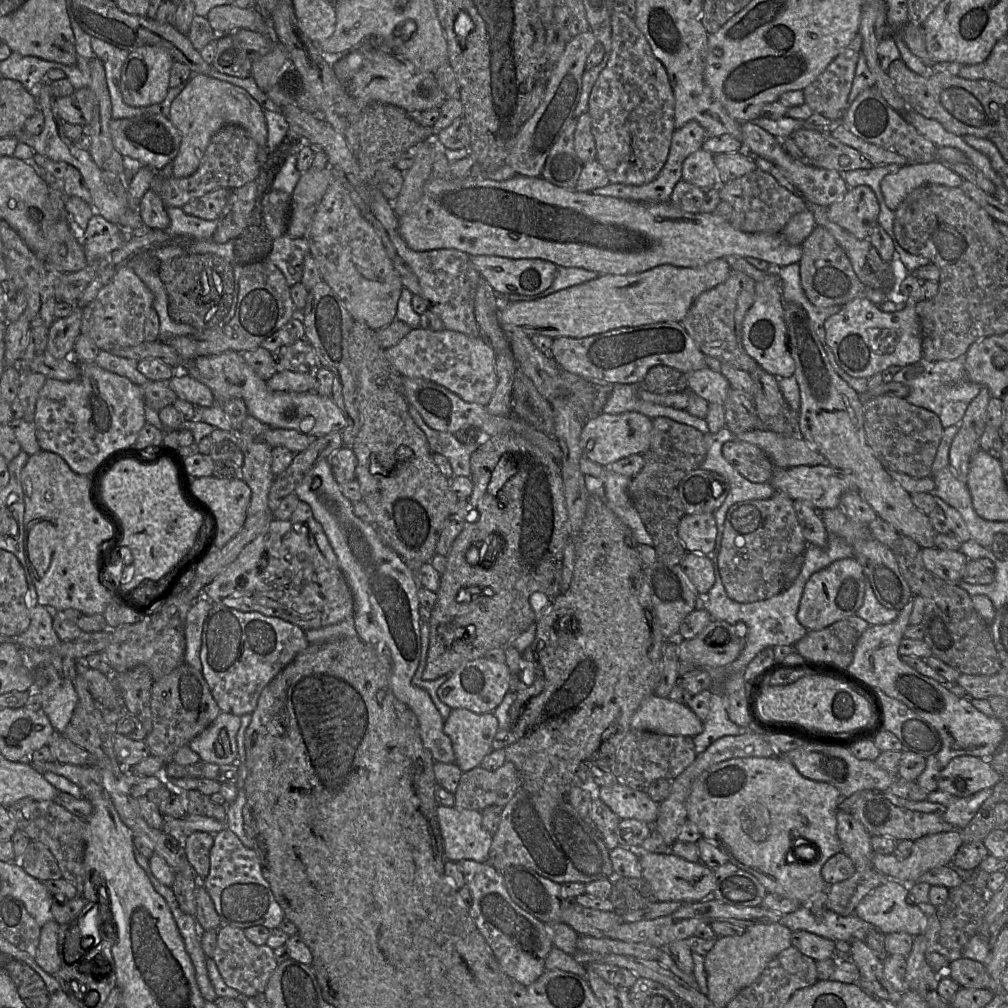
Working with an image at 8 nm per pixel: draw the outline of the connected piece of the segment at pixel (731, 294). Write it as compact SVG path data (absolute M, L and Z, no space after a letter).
M731 269L727 280L703 292L680 322L705 356L717 358L737 369L753 372L759 367L745 351L742 343L743 320L754 303L756 282L748 275Z

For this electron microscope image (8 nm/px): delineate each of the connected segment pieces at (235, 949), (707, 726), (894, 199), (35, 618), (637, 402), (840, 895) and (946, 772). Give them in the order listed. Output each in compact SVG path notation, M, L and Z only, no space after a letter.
M220 926L216 931L217 940L213 951L214 961L224 982L231 988L248 997L262 995L268 980L278 966L274 950L257 945L246 938L243 929L233 926Z
M712 691L711 700L710 700L710 710L709 714L705 721L703 721L703 731L693 737L693 742L695 745L695 752L698 754L704 752L714 741L723 737L723 736L736 736L739 735L743 730L750 729L742 729L734 722L732 722L727 714L725 708L725 699L722 694L718 692Z
M939 161L924 164L908 164L896 173L886 175L881 181L881 190L886 205L895 211L905 197L925 184L960 187L962 177Z
M28 584L29 589L26 594L26 603L29 608L30 623L25 631L17 636L11 637L13 642L19 648L19 653L23 657L25 665L33 670L42 666L50 665L62 676L62 656L50 649L60 643L60 639L53 629L52 621L53 614L57 611L52 611L50 608L39 605L37 602L37 594L33 584Z
M615 384L603 407L602 413L620 414L624 412L638 412L650 419L667 417L676 422L692 426L702 432L709 433L707 422L689 414L686 410L674 409L642 400L638 395L640 385Z
M874 868L856 871L851 877L827 887L826 909L841 916L854 914L860 901L886 879Z
M962 755L941 768L938 789L965 798L984 789L992 789L1000 781L988 759Z

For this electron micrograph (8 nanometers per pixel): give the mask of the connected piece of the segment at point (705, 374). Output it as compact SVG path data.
M707 366L686 374L687 389L705 399L708 403L724 404L730 384L720 373Z

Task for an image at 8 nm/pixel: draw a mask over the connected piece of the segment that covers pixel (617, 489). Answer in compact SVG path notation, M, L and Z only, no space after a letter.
M585 457L580 460L580 470L584 475L597 477L603 482L606 502L618 506L631 504L628 494L631 478L617 474L608 467L593 463Z

